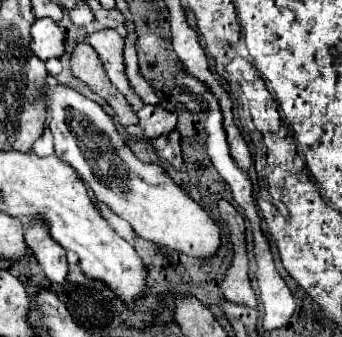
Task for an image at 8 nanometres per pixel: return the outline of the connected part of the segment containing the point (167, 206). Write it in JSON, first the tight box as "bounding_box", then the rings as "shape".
{"bounding_box":[46,85,220,259],"shape":[[[46,85],[46,103],[48,103],[48,109],[50,109],[50,131],[54,135],[56,155],[78,171],[80,179],[92,189],[94,197],[100,203],[108,205],[118,217],[128,221],[132,225],[132,229],[142,239],[152,241],[160,247],[166,247],[170,251],[176,251],[176,253],[182,253],[182,255],[188,255],[188,257],[194,257],[194,259],[210,259],[218,253],[218,249],[220,249],[220,229],[212,221],[212,217],[188,193],[184,193],[166,175],[166,171],[160,165],[140,161],[130,151],[130,147],[124,143],[124,139],[118,133],[112,117],[96,101],[86,99],[78,91],[70,89],[70,87],[64,87],[64,85],[56,85],[56,87]]]}

